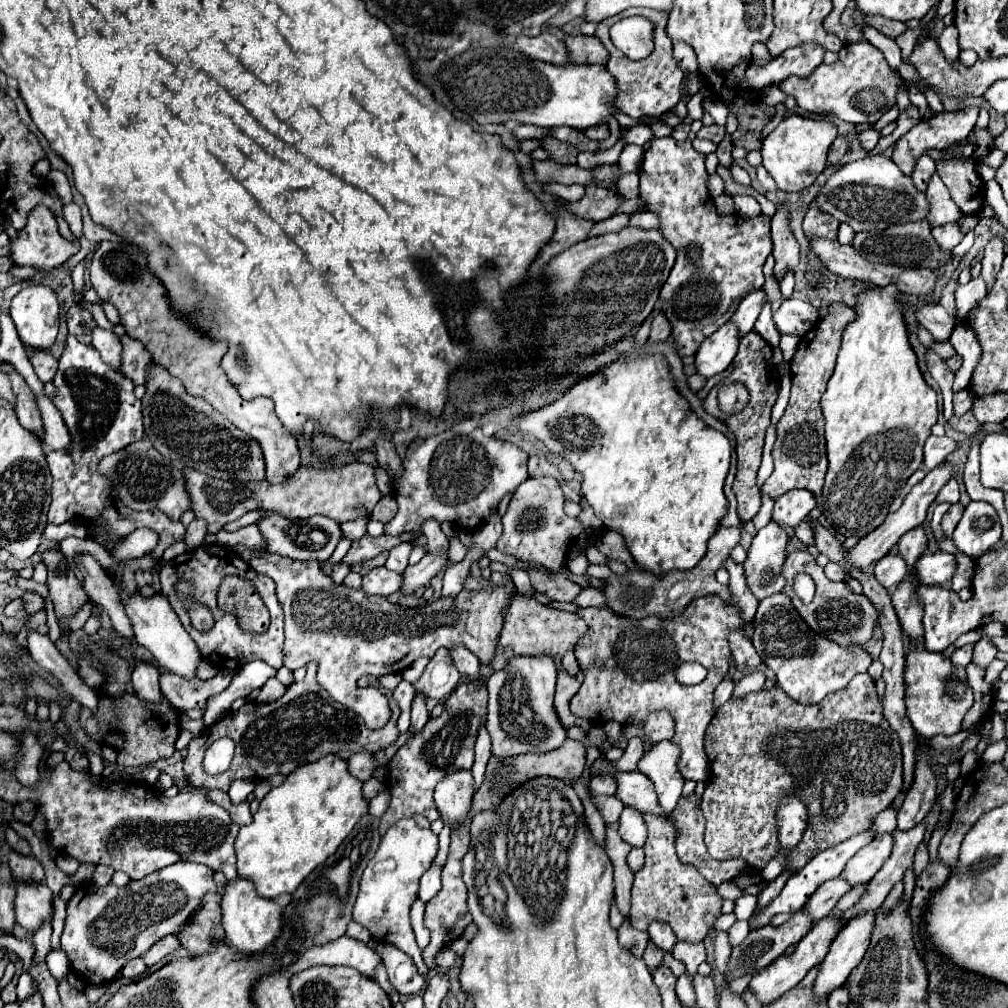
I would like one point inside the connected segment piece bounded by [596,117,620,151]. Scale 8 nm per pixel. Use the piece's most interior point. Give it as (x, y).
(613, 124)

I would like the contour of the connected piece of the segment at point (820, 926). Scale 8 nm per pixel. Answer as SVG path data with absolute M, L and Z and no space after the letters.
M839 913L839 915L833 915L833 917L827 915L827 917L823 917L821 921L817 921L815 927L795 945L795 951L793 951L791 955L781 955L777 961L773 961L769 967L765 967L763 971L759 971L759 973L751 979L749 989L755 991L757 999L759 999L763 1005L773 1003L773 1001L779 999L785 991L793 989L793 987L809 973L811 967L819 965L819 963L825 959L825 955L829 953L829 947L831 947L833 939L835 939L837 933L839 933L839 931L837 931L837 921L841 921L841 913Z

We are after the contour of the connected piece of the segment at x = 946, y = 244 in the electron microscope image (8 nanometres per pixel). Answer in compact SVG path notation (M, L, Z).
M947 223L941 227L933 227L933 237L935 241L943 247L943 249L953 249L955 245L959 245L959 241L963 239L963 229L961 223Z

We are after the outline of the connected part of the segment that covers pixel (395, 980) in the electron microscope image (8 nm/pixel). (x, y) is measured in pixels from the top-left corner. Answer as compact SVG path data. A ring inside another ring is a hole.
M379 943L375 949L383 957L385 969L389 973L389 983L401 997L413 997L423 989L425 977L419 975L413 959L407 953L403 953L391 943L385 943L385 945Z

